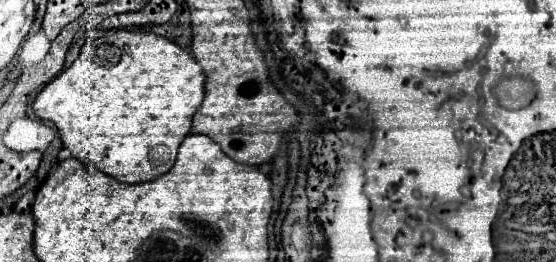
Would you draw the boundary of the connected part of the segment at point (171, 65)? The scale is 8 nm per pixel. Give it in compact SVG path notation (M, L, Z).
M108 30L102 38L96 38L96 40L90 40L80 56L74 60L74 64L70 68L66 68L64 72L60 72L52 82L48 82L44 86L44 90L36 96L34 100L34 112L36 116L40 116L42 120L50 120L58 126L58 132L60 132L60 138L62 138L62 144L66 148L70 148L72 156L86 162L90 168L94 170L102 170L104 174L110 174L112 178L120 180L120 182L128 182L128 184L138 184L138 182L148 182L148 180L154 180L162 174L166 174L172 164L176 162L176 154L178 154L178 148L184 140L184 136L190 132L192 128L192 116L194 112L198 110L198 106L202 104L204 100L204 92L206 90L206 76L202 72L202 66L194 60L194 54L186 52L184 48L180 48L174 40L170 38L164 38L160 34L154 34L154 32L140 32L140 30Z

